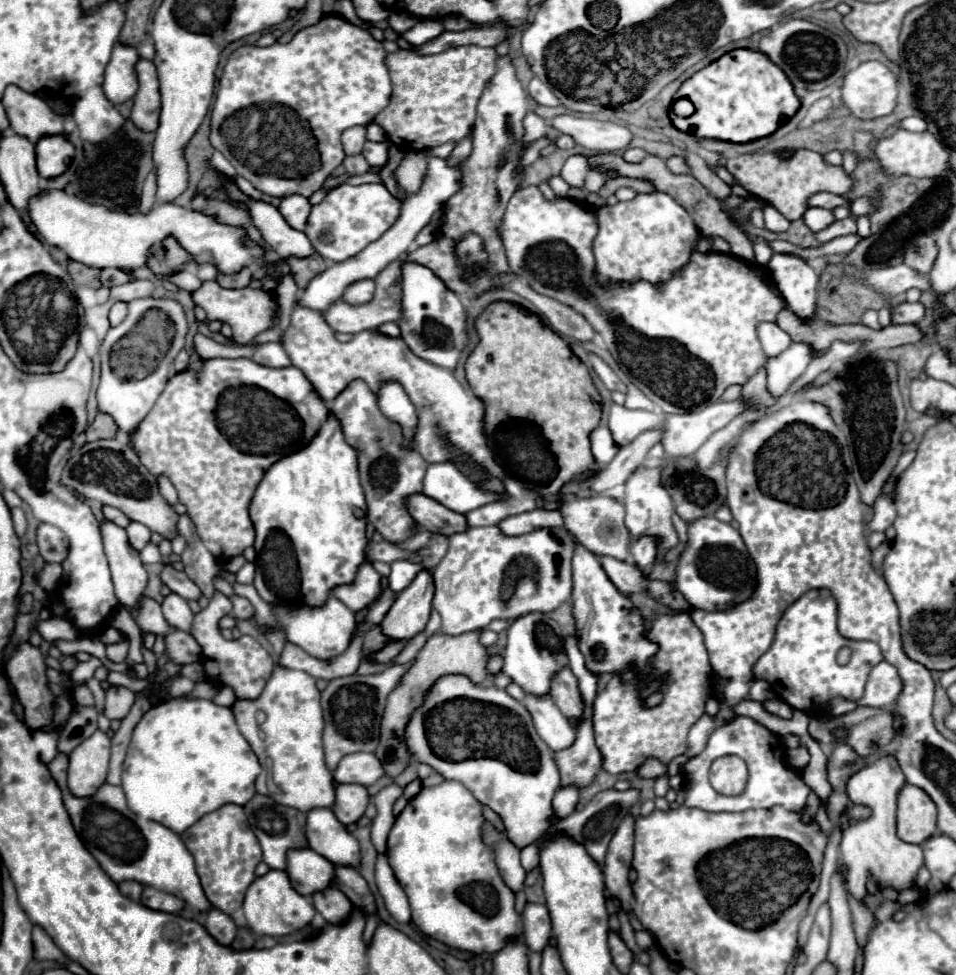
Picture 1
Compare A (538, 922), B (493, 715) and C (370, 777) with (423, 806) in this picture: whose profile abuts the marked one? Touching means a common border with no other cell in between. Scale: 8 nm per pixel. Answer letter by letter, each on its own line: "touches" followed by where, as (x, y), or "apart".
A: touches (519, 924)
B: touches (466, 788)
C: apart

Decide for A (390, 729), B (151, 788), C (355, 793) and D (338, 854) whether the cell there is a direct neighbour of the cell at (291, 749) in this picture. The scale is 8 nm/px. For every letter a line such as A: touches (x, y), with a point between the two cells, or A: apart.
A: apart
B: touches (250, 747)
C: touches (334, 796)
D: touches (318, 807)

